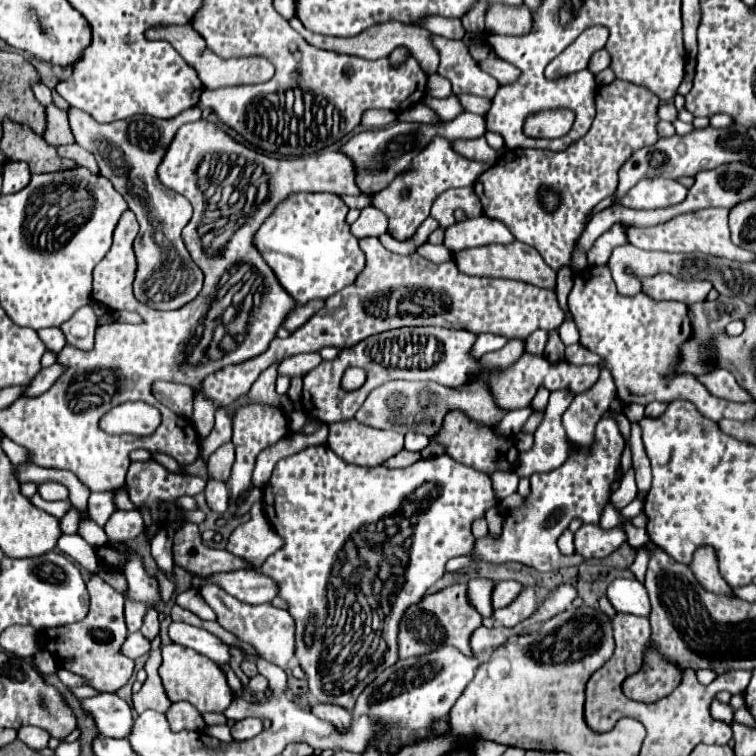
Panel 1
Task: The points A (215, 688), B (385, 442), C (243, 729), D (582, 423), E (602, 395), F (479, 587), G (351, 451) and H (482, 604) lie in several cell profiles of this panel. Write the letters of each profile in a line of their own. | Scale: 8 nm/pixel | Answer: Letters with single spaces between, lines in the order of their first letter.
A
B G
C
D E
F H

